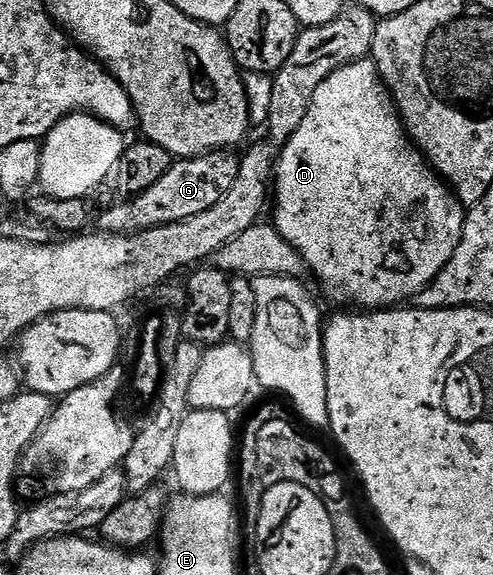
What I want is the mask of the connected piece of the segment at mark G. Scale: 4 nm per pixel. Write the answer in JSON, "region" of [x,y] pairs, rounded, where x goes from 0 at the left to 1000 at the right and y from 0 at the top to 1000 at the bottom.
{"region":[[[436,261],[414,271],[389,271],[347,283],[341,303],[300,330],[280,341],[249,346],[249,355],[225,353],[203,376],[203,397],[211,403],[233,403],[237,410],[264,410],[270,403],[290,403],[302,397],[323,397],[349,386],[414,372],[428,358],[438,358],[471,317],[483,308],[485,273],[467,261]]]}

